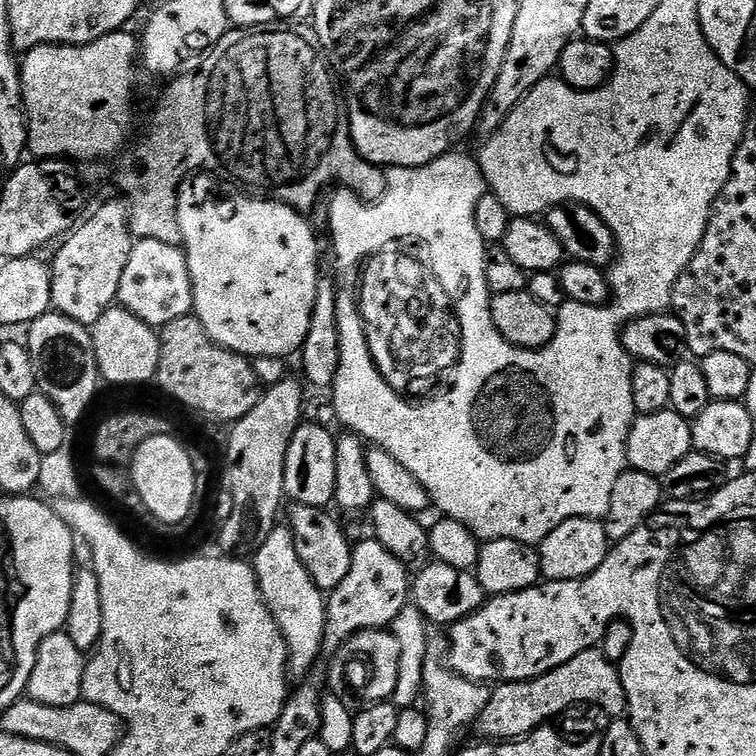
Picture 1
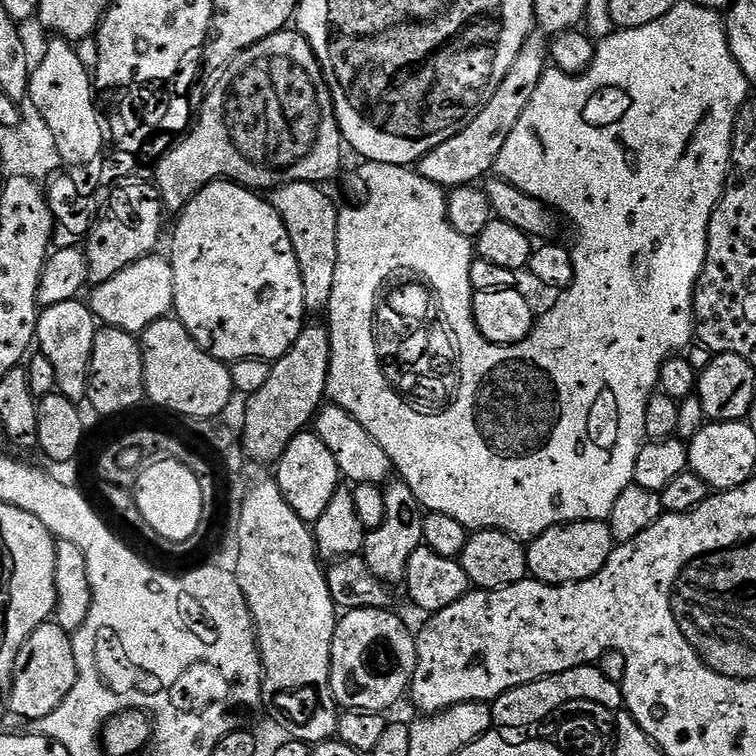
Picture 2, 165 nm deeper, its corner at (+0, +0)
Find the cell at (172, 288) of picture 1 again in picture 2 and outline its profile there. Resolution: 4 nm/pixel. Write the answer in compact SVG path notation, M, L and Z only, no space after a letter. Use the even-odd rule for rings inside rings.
M160 254L144 256L126 266L126 270L114 274L114 278L95 285L91 291L90 309L101 325L139 334L173 311L174 270Z

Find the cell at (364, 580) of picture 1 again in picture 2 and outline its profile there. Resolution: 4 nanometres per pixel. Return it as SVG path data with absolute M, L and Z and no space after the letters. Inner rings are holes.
M389 479L384 488L384 497L386 498L384 524L371 529L365 535L362 555L368 563L368 569L376 577L389 586L400 586L404 582L410 554L414 554L414 550L418 550L424 543L422 526L426 512L421 508L418 498L414 498L410 486L406 486L406 482L402 479Z

